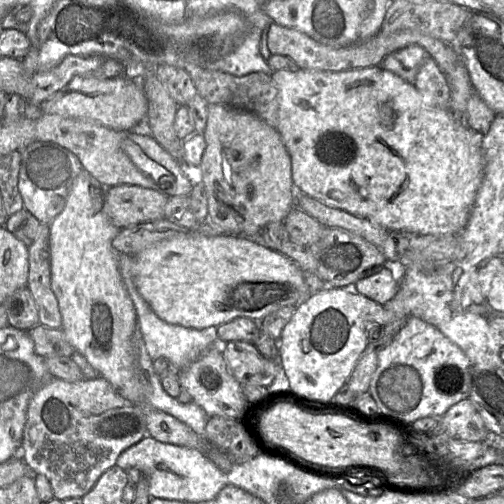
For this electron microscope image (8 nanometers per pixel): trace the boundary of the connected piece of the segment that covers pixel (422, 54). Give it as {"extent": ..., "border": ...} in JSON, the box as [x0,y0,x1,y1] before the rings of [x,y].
{"extent":[380,44,430,84],"border":[[[411,44],[388,54],[380,66],[414,84],[419,68],[427,56],[430,55],[424,48]]]}

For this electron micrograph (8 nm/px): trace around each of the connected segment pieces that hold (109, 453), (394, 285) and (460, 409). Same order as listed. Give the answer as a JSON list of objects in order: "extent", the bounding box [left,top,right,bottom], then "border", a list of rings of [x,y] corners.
[{"extent":[21,376,147,501],"border":[[[98,376],[94,379],[82,379],[76,382],[51,379],[36,391],[29,402],[21,443],[21,458],[30,467],[34,474],[42,474],[48,479],[53,490],[54,498],[61,501],[69,498],[82,498],[94,487],[101,475],[116,464],[117,458],[124,450],[138,443],[146,435],[147,428],[143,410],[139,406],[133,405],[121,397],[103,377]]]},{"extent":[354,265,403,305],"border":[[[388,265],[377,273],[358,280],[354,289],[369,299],[384,305],[393,299],[399,288],[403,267]]]},{"extent":[441,399,489,441],"border":[[[469,399],[451,406],[441,419],[445,426],[445,433],[462,441],[484,441],[489,432]]]}]

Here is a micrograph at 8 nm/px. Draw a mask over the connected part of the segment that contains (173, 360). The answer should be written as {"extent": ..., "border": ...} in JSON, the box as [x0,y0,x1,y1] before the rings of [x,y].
{"extent":[119,253,218,370],"border":[[[119,253],[119,270],[133,302],[147,353],[152,360],[164,357],[174,368],[181,370],[197,360],[203,353],[215,345],[215,341],[218,339],[216,333],[217,327],[194,329],[169,324],[160,319],[136,289],[133,282],[133,256],[134,255]]]}

